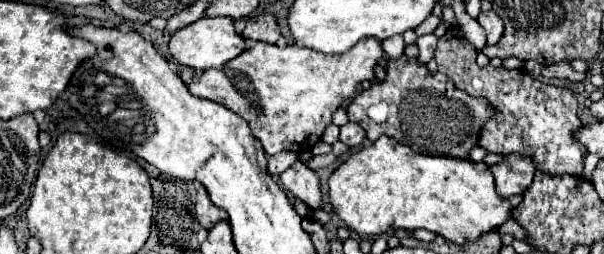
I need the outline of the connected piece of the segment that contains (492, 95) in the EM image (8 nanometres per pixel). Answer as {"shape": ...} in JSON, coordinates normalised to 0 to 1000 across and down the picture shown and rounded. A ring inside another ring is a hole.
{"shape":[[[745,102],[725,157],[719,236],[725,244],[725,283],[745,299],[755,323],[755,346],[778,378],[795,378],[818,417],[815,472],[808,472],[795,512],[791,575],[821,606],[874,606],[901,685],[964,685],[970,622],[967,575],[947,535],[947,520],[964,496],[954,449],[957,402],[950,362],[897,331],[868,276],[838,276],[831,260],[795,268],[788,252],[788,189],[765,150],[765,118],[758,102]]]}

